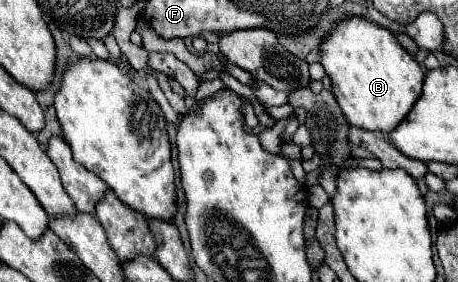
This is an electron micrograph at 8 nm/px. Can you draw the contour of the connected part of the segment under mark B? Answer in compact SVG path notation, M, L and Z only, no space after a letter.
M360 17L340 21L320 45L326 73L332 79L332 91L350 125L380 131L388 135L408 115L422 93L424 69L396 41L394 33Z

